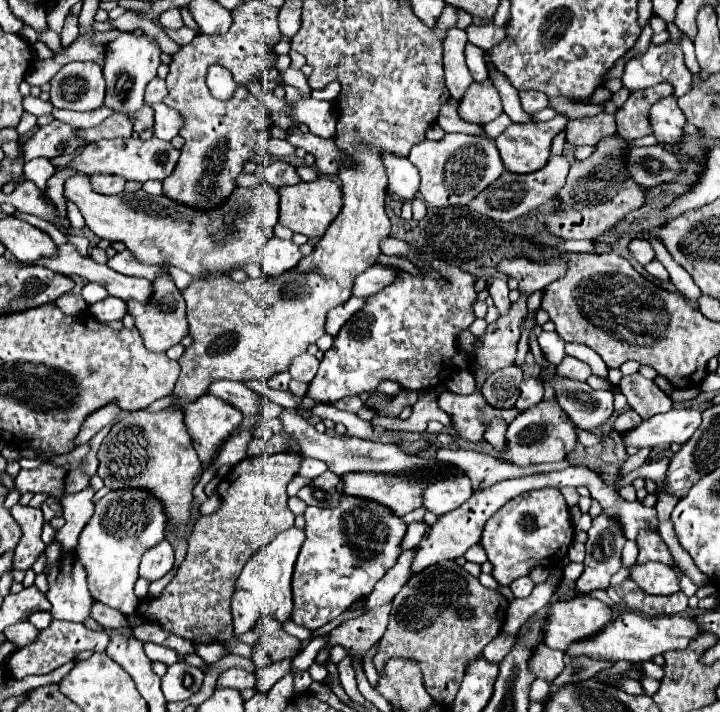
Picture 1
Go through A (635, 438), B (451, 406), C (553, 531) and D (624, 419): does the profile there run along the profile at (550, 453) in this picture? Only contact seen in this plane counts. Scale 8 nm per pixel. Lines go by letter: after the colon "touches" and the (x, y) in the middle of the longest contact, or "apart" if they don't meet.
A: apart
B: touches (514, 418)
C: apart
D: apart

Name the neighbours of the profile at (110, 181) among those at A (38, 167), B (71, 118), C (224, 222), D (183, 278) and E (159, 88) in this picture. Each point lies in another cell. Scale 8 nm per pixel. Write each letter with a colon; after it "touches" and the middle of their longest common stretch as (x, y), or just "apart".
A: apart
B: apart
C: touches (97, 191)
D: apart
E: apart

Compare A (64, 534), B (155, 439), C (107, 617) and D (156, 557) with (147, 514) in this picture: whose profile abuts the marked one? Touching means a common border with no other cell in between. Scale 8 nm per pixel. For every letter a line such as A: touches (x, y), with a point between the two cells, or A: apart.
A: touches (84, 527)
B: touches (151, 494)
C: touches (113, 608)
D: touches (144, 552)

